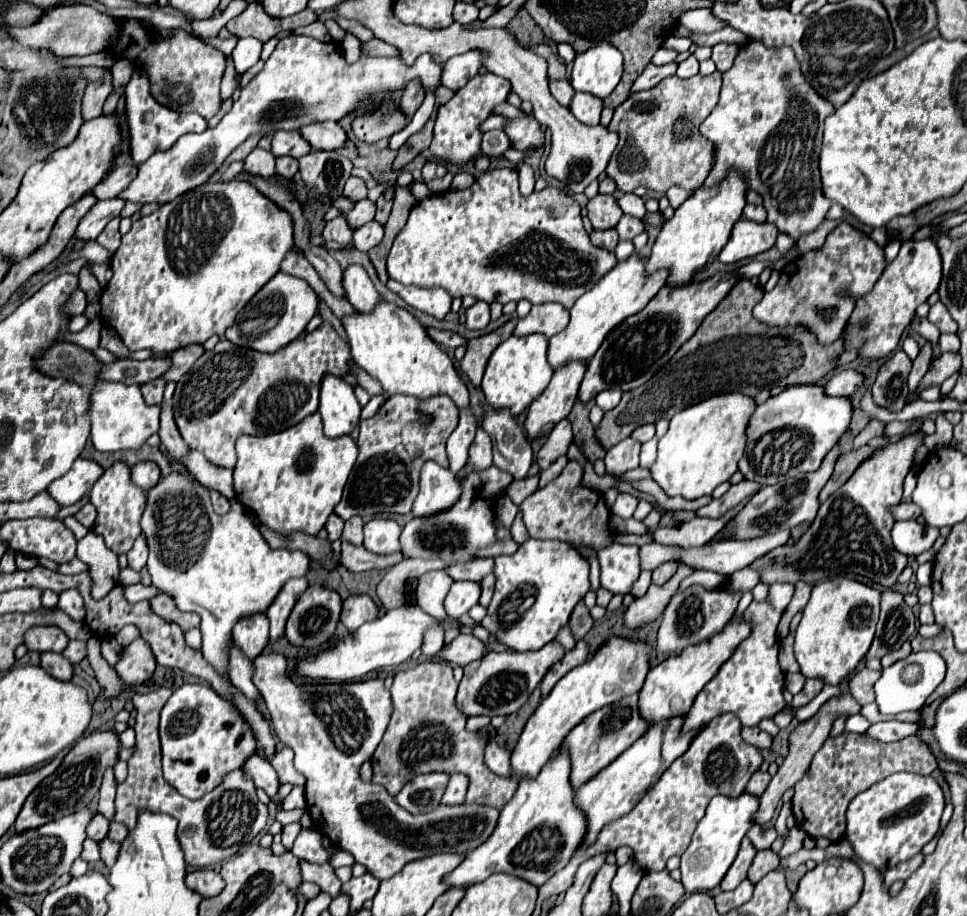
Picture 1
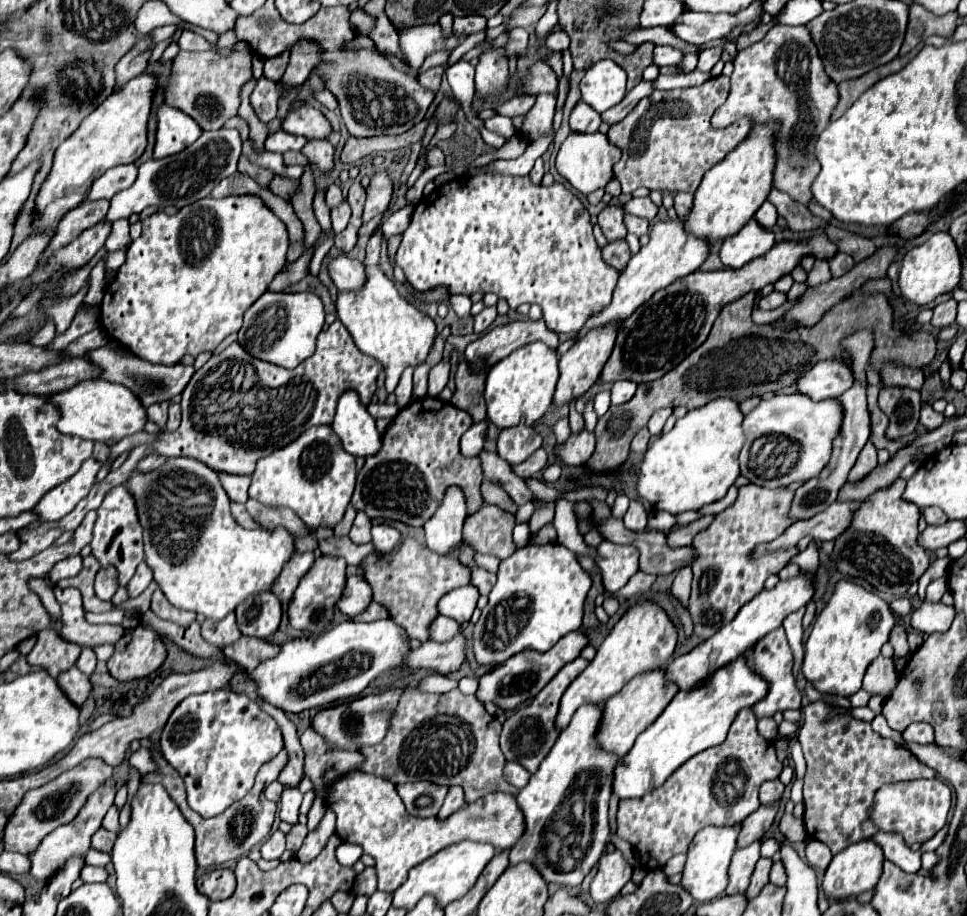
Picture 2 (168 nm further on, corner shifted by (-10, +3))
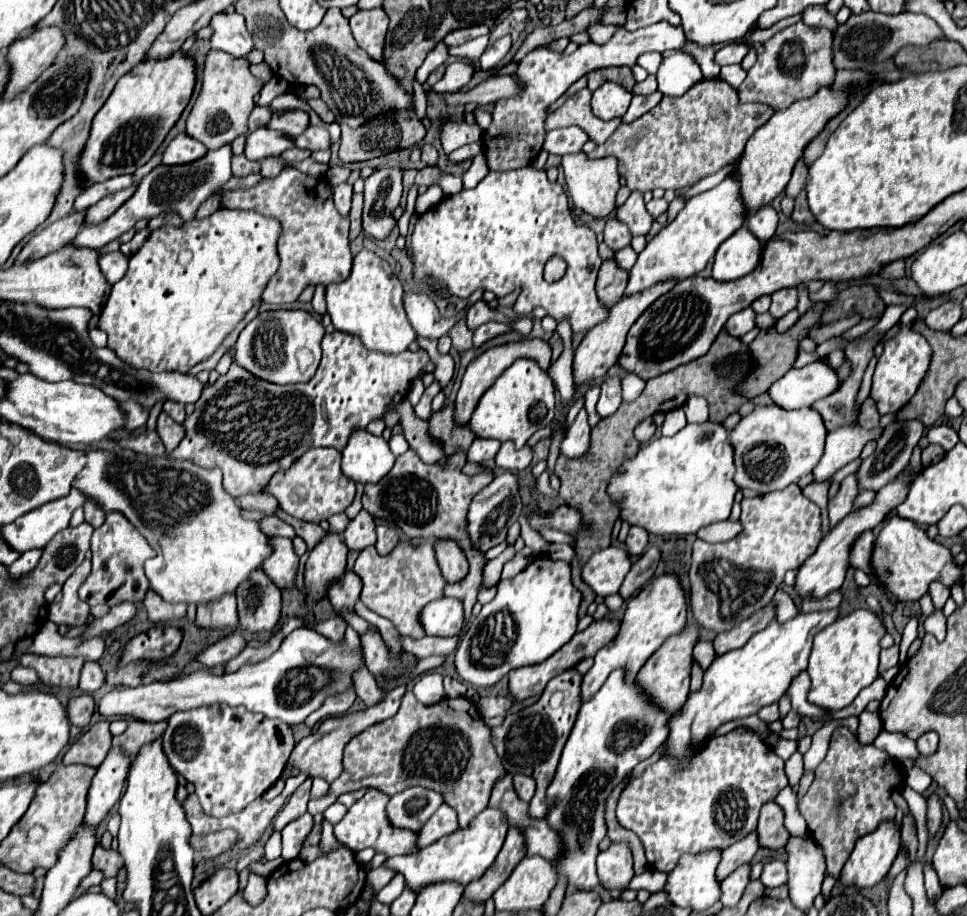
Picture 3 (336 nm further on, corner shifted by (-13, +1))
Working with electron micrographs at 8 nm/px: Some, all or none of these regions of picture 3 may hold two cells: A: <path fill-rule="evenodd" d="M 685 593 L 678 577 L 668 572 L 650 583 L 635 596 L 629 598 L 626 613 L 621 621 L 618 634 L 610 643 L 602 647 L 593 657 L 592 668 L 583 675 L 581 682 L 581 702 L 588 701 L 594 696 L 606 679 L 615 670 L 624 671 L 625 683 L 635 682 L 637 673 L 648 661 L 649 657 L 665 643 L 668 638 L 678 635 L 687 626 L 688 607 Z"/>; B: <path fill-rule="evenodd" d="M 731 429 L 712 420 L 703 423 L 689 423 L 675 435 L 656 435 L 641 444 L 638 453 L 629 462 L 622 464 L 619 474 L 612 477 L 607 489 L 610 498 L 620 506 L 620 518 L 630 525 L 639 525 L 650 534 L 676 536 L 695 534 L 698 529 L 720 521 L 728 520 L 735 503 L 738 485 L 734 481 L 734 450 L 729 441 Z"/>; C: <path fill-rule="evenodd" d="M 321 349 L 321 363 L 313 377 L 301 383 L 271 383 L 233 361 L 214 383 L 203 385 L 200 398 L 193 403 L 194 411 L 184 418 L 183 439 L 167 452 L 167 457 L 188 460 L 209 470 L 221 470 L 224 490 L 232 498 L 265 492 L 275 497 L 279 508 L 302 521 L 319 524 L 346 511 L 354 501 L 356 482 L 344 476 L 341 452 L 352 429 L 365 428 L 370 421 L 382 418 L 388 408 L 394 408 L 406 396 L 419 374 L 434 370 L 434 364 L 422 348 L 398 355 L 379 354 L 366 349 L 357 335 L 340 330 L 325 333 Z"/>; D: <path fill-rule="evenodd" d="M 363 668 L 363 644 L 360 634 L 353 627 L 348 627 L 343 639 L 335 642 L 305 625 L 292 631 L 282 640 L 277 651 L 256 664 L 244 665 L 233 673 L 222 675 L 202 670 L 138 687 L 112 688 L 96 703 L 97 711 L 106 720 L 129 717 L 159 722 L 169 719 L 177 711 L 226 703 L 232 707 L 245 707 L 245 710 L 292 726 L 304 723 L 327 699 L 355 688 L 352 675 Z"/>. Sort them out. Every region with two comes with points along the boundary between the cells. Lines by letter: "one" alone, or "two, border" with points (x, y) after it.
A: one
B: one
C: two, border (341, 451), (332, 446), (311, 446), (287, 468), (278, 470), (262, 487), (263, 491)
D: one

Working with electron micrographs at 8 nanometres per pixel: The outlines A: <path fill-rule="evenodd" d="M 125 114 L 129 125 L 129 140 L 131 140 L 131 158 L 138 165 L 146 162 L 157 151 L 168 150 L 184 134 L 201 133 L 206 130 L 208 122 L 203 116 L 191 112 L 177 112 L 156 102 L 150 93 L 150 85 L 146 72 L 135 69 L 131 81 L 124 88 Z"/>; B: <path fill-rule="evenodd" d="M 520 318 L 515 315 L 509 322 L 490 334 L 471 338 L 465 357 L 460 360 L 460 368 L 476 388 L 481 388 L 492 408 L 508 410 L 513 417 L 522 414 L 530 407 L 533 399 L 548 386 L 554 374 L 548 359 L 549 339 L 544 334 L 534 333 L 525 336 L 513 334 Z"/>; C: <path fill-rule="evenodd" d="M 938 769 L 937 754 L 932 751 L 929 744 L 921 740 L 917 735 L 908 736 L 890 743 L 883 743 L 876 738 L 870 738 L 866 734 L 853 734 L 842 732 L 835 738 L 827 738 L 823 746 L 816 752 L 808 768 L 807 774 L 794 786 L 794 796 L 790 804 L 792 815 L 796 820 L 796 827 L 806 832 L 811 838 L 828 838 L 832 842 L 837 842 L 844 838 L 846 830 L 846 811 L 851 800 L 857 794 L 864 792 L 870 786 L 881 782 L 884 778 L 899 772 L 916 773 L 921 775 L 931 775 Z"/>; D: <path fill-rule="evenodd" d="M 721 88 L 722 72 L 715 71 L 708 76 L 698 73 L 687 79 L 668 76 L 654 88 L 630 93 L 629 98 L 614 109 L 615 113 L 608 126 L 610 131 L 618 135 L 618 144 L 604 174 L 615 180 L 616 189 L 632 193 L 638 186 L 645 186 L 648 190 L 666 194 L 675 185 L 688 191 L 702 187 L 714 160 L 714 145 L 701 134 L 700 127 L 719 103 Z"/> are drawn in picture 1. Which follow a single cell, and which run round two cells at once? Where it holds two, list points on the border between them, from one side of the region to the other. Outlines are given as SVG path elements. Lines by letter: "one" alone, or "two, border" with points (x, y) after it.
A: one
B: two, border (512, 334), (488, 357), (479, 384), (480, 387)
C: one
D: one

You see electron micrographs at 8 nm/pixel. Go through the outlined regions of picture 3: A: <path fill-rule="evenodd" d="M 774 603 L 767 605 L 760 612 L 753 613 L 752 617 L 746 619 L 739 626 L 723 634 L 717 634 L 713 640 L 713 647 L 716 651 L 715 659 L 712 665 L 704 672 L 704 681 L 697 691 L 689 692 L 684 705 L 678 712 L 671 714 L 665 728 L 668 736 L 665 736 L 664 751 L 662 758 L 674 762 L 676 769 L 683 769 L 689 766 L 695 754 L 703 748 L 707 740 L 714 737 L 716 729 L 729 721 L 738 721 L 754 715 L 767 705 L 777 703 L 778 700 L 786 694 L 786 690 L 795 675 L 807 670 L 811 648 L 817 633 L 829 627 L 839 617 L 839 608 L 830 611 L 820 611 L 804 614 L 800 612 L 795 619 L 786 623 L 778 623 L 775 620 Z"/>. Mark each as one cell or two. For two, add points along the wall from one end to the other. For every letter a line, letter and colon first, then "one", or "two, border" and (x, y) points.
A: two, border (774, 620), (772, 619), (763, 628), (758, 630), (742, 646), (715, 656)

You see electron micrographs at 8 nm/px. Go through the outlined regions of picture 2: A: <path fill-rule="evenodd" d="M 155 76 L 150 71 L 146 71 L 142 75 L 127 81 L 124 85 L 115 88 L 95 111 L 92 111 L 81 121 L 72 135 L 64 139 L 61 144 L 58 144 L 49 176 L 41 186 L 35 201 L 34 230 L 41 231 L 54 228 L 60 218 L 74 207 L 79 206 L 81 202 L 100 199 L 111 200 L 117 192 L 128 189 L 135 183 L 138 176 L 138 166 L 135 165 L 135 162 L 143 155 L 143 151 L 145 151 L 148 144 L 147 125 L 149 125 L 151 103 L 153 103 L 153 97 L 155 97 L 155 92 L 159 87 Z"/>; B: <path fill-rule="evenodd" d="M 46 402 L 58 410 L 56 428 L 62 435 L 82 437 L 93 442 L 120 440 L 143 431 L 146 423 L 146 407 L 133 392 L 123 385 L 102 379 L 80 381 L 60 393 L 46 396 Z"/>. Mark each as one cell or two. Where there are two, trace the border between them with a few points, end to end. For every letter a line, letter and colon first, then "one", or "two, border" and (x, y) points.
A: two, border (134, 164), (132, 162), (120, 163), (108, 168), (91, 185), (86, 199)
B: one

